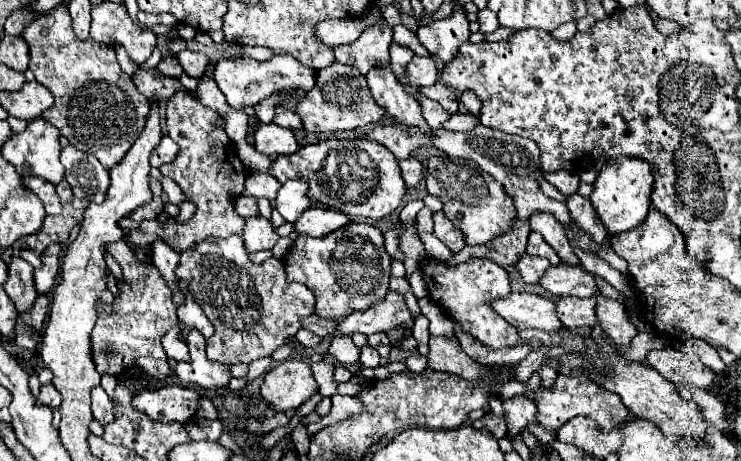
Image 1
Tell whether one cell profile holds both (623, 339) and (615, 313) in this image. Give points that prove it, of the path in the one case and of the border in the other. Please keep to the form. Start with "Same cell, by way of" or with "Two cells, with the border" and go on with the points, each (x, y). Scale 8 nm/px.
Same cell, by way of (624, 338)

